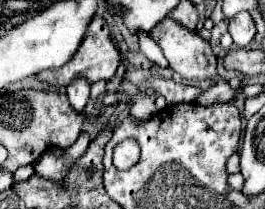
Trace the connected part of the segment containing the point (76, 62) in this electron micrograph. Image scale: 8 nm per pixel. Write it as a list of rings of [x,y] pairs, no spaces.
[[[95,16],[77,54],[61,68],[57,70],[45,70],[39,74],[41,80],[55,84],[55,86],[67,86],[69,80],[77,74],[83,74],[89,82],[97,80],[109,80],[113,78],[121,54],[117,46],[111,40],[111,30],[105,18]]]

